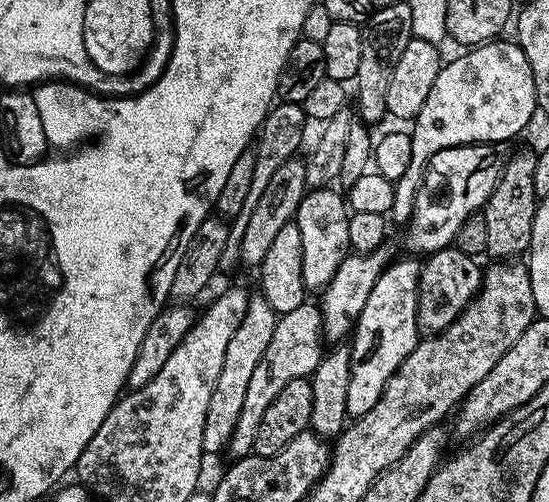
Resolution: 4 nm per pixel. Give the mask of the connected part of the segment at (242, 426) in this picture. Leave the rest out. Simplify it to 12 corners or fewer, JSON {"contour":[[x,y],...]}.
{"contour":[[322,308],[278,316],[248,380],[230,438],[253,452],[260,420],[288,381],[313,375],[323,354]]}

